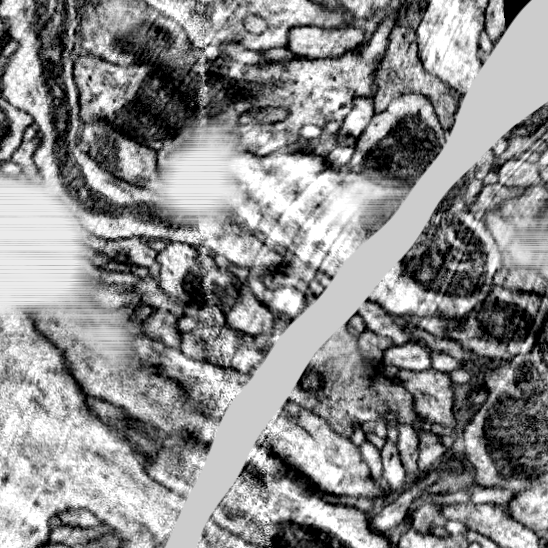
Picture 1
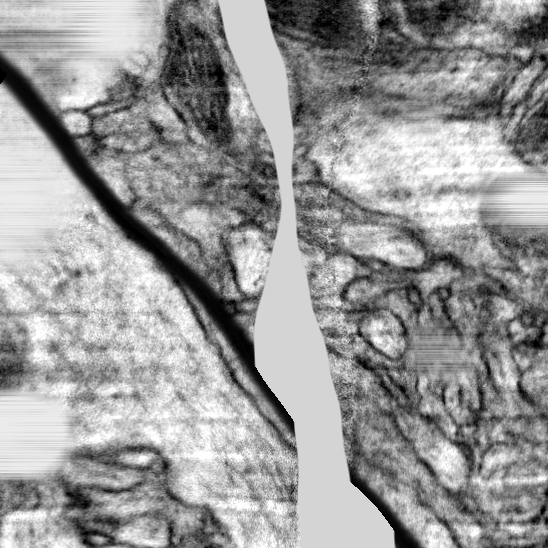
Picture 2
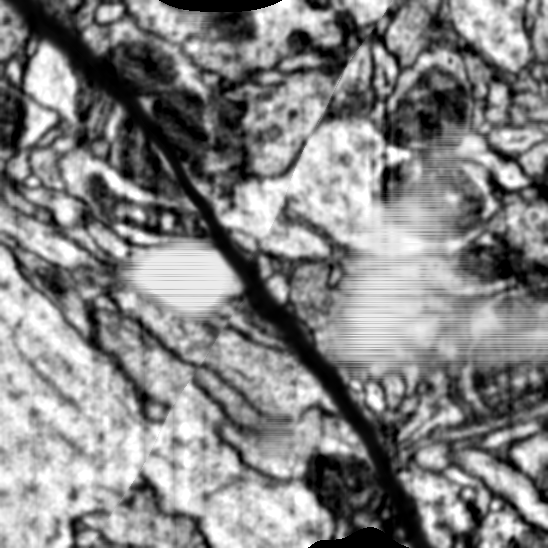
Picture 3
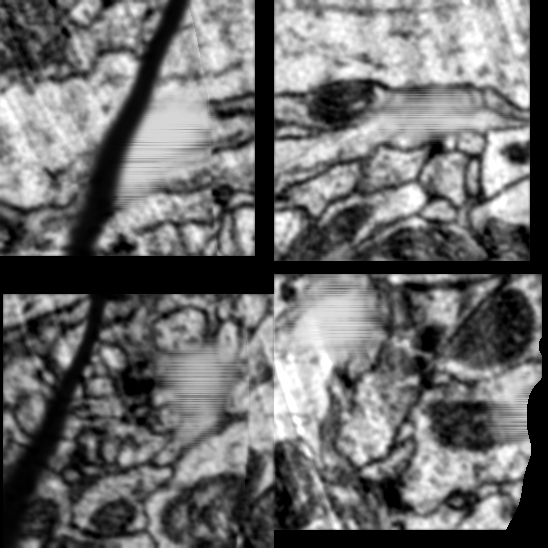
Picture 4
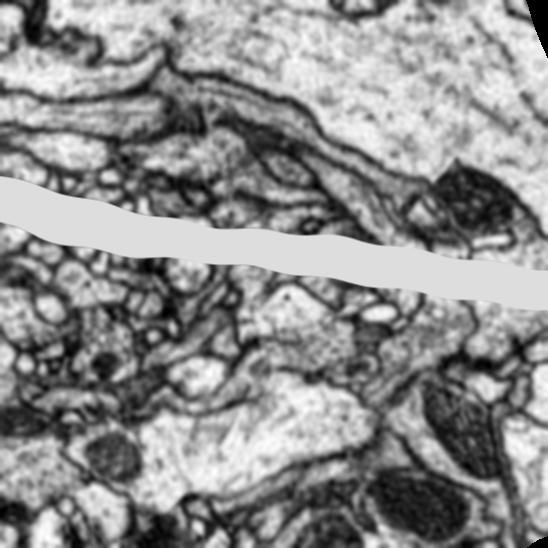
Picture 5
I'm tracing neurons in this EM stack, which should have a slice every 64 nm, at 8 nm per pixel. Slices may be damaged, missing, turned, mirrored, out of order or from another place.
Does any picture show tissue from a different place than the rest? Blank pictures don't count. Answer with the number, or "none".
none

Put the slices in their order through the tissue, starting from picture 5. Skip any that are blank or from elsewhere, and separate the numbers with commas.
5, 2, 4, 3, 1

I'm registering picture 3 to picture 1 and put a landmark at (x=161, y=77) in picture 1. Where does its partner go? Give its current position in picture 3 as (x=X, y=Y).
(x=159, y=104)

